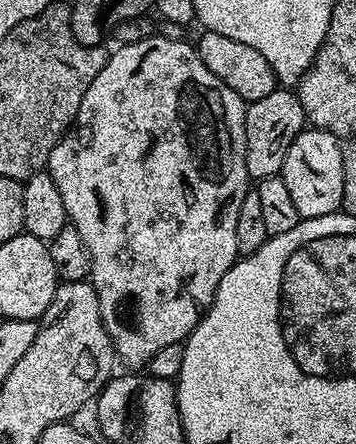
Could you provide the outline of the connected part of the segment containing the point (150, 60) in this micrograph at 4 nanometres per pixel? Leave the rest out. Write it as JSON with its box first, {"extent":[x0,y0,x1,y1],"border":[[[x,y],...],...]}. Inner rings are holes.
{"extent":[48,35,248,371],"border":[[[157,35],[148,39],[140,39],[140,43],[118,45],[115,53],[111,52],[104,63],[104,71],[92,79],[92,87],[84,91],[84,99],[80,103],[80,111],[74,124],[52,147],[52,155],[48,172],[56,179],[56,187],[64,199],[64,211],[69,224],[80,231],[80,239],[84,239],[84,247],[88,247],[90,256],[89,280],[100,299],[100,315],[104,327],[114,344],[117,360],[122,361],[127,370],[138,371],[149,366],[152,355],[169,345],[185,342],[199,316],[206,312],[212,303],[216,291],[220,287],[220,279],[239,260],[236,247],[236,219],[240,215],[240,203],[244,203],[244,195],[248,191],[246,175],[246,106],[247,102],[220,83],[208,67],[200,59],[197,48],[189,45],[189,40],[168,39]]]}

